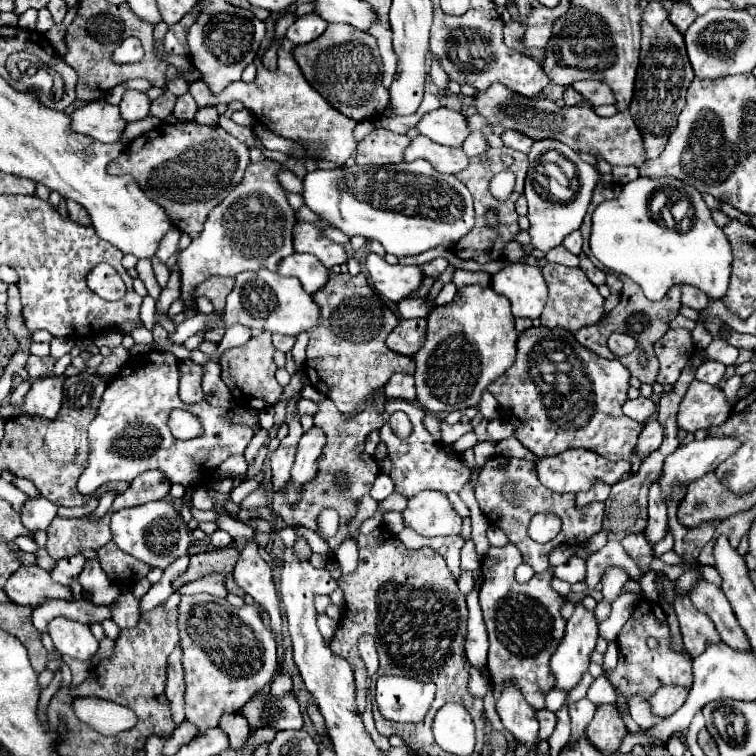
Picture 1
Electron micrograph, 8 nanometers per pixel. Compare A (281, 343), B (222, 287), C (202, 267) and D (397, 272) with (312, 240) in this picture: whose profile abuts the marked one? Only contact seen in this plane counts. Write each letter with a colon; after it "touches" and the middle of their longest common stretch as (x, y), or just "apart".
A: apart
B: apart
C: touches (292, 238)
D: apart

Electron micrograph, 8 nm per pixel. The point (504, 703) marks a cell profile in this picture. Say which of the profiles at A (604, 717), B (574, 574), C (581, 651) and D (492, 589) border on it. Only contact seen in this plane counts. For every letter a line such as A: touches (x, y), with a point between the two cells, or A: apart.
A: apart
B: apart
C: apart
D: touches (519, 692)

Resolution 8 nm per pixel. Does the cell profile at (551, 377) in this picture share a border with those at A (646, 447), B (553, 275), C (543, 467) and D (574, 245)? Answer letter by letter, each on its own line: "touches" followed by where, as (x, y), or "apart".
A: touches (638, 436)
B: touches (558, 327)
C: touches (587, 450)
D: apart

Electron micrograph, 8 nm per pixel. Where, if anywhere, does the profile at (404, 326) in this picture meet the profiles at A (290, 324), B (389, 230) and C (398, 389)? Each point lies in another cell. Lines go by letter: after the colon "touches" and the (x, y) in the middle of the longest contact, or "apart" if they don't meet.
A: apart
B: apart
C: apart

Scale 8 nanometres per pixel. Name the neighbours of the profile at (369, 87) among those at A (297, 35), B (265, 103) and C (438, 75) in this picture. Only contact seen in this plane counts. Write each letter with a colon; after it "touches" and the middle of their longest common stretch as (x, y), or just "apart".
A: touches (315, 39)
B: touches (316, 90)
C: apart

